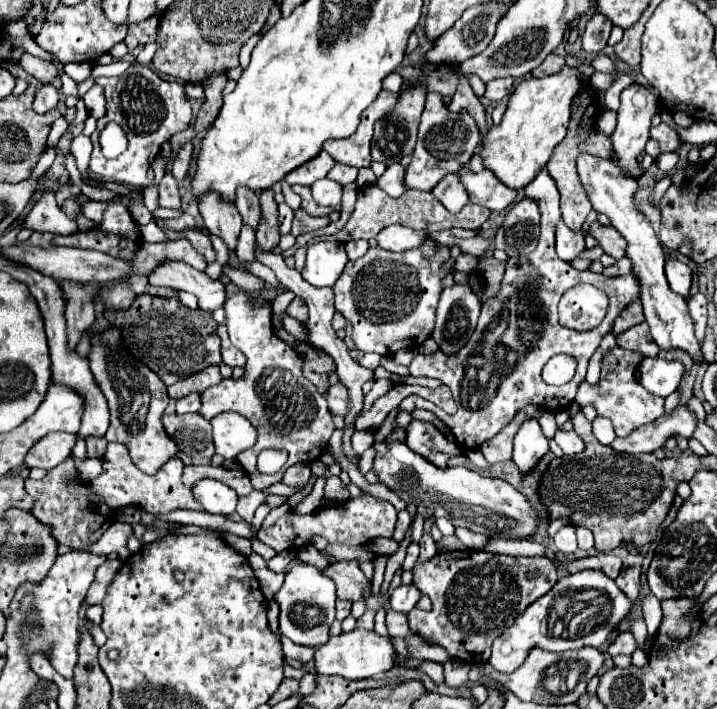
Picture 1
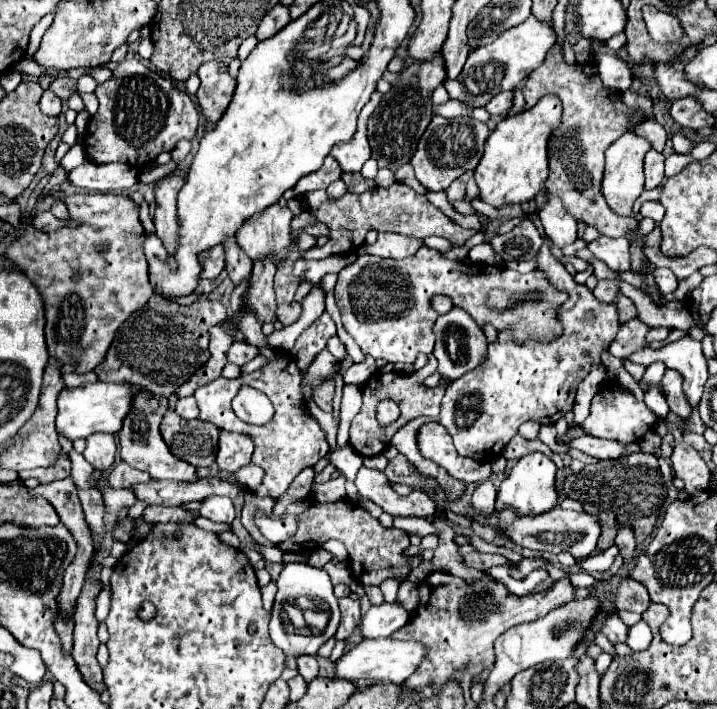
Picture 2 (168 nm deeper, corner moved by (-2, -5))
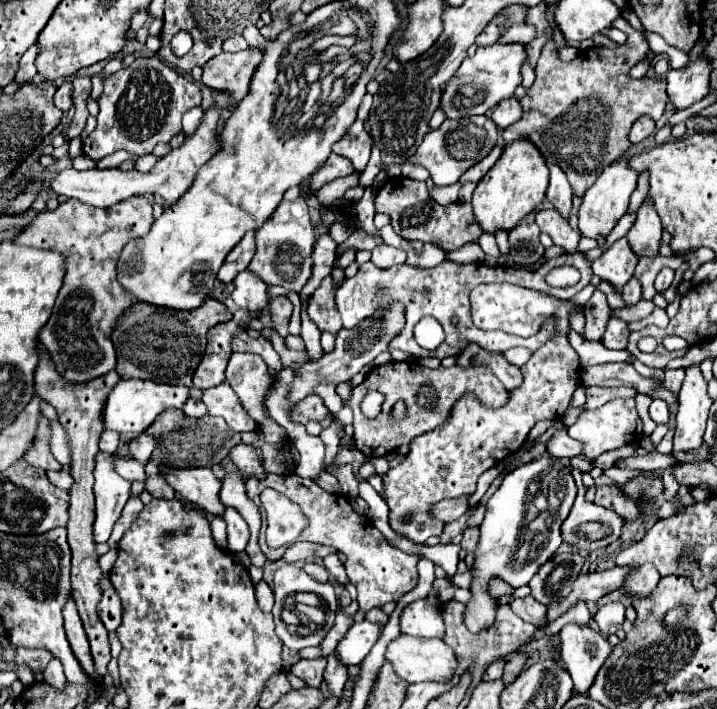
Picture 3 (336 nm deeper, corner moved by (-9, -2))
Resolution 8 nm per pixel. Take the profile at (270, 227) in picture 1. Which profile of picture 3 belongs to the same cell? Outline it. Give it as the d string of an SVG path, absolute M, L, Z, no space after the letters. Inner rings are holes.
M237 311L237 315L229 323L215 325L213 329L209 329L205 357L201 359L201 365L193 375L195 387L207 389L225 381L225 367L231 357L231 339L233 339L233 333L241 329L239 319L249 319L249 313Z

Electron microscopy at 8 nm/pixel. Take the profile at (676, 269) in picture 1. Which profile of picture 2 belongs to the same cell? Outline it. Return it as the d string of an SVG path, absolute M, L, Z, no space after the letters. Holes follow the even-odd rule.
M656 268L654 278L656 278L656 284L662 294L672 294L678 288L678 278L668 268Z

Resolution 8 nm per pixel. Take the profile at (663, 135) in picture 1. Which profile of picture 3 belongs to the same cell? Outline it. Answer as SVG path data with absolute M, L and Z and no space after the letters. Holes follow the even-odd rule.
M643 115L643 117L639 117L639 119L633 123L631 133L629 133L629 141L631 141L631 143L639 143L639 141L647 139L653 131L655 131L655 121L653 121L651 117Z

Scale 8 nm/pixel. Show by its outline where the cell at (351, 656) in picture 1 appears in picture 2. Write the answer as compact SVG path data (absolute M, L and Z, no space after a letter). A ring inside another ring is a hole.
M364 638L334 662L334 674L342 680L372 680L404 684L404 680L418 668L424 648L414 642L398 642L392 638Z

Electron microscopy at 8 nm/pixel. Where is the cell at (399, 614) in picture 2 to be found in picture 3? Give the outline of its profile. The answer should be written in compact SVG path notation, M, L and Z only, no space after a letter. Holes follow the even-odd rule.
M367 619L361 621L361 623L353 623L347 629L345 637L335 647L337 661L345 667L361 663L367 657L367 653L371 651L371 647L375 645L375 641L379 639L381 629L383 627L379 627L375 623L369 623Z

